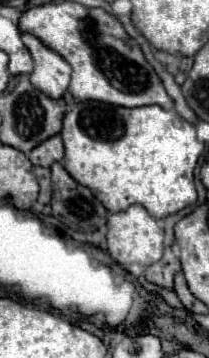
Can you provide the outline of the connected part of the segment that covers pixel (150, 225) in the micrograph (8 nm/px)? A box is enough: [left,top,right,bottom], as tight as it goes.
[107,204,163,266]

